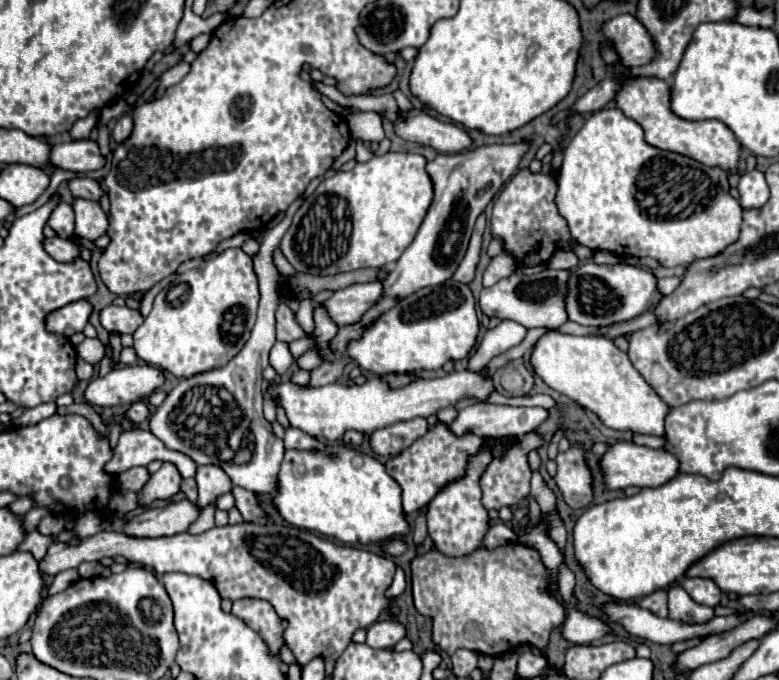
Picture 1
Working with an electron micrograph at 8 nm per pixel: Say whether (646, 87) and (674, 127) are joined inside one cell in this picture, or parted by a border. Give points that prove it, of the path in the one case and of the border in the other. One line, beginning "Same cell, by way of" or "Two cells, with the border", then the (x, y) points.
Same cell, by way of (658, 108)

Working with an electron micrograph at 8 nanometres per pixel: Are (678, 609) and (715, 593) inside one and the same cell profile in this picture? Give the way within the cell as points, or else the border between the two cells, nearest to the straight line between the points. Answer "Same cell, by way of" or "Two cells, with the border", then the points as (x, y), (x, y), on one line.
Two cells, with the border (680, 585), (685, 588), (695, 602), (714, 607)

